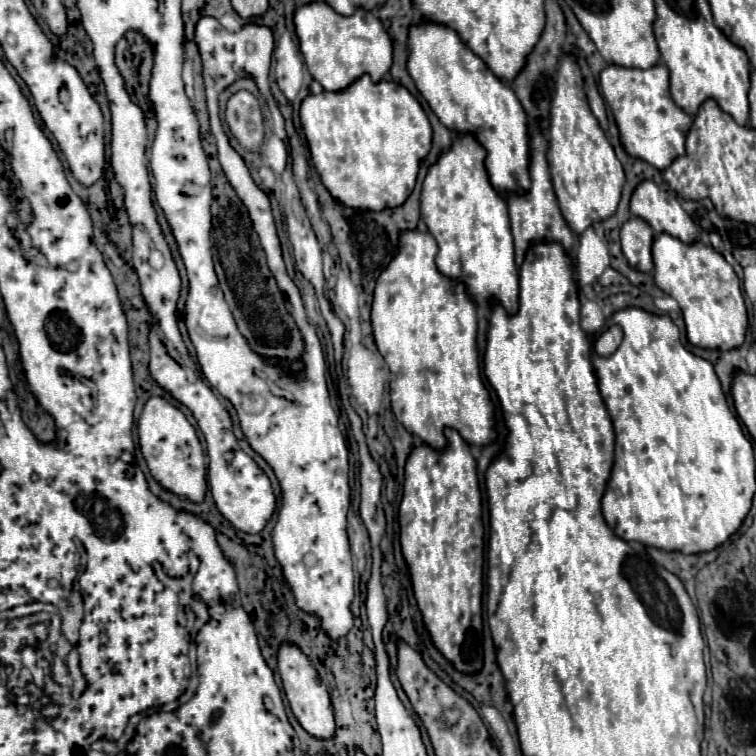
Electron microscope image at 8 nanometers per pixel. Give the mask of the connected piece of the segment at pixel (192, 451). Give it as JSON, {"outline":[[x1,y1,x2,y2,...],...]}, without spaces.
{"outline":[[151,397,143,407,137,431,139,431,139,447,153,479,163,489,183,499,189,499,191,503,203,503,207,493,205,457,195,427,187,421,187,417,177,407,169,405,165,399]]}

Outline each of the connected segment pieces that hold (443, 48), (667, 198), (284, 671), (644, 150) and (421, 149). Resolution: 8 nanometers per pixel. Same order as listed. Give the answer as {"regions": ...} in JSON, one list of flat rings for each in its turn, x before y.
{"regions":[[[433,21,411,25,407,47,407,71,441,123,451,131,473,133,477,137,487,149,485,167,489,179,501,193,527,193,531,185,527,171,527,115,511,87,501,81,447,25]],[[641,181,641,185,637,185,637,189,633,191,633,197,631,197,631,213,641,217,641,219,645,219,653,227,655,235,669,233,669,235,673,235,673,237,677,237,681,241,697,241,701,237,699,225,679,205,677,197,671,195,669,191,659,189,659,185,655,181]],[[281,645,279,649,279,675,283,681,283,691,287,695,287,701,291,705,291,711,299,725,317,739,331,739,335,735,335,717,333,717,333,705,327,687,321,683,315,667,309,663,309,659,299,651,295,645]],[[663,63,651,69,607,65,600,73,599,85,621,131,621,143,629,155,645,159,661,171,667,169,677,157,685,155,685,137,693,119,671,99,669,69]],[[361,75,357,81,353,81,347,89,341,89,341,91,323,91,319,95,313,95,309,93,303,103,301,103,301,111,299,111,299,117,301,117,301,125,303,125,303,133,305,133,305,139,307,139,307,145,309,145,309,151,311,151,311,159,313,159,313,165,323,181,323,185,329,189,329,193,341,201,343,205,349,205,349,207,355,207,355,209,371,209,371,211,381,211,385,207,397,207,401,205,407,195,413,191,415,187,415,179,417,179,417,171,419,171,419,163,421,159,429,153,431,149,431,125,429,125,429,119,421,107,421,103,399,83,395,81,387,81,387,79,381,79,377,83,371,81,369,75]]]}

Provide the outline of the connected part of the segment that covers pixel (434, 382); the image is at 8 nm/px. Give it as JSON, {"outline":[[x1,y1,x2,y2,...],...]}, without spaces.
{"outline":[[405,229,399,237,397,257,381,271,377,277,377,285,373,291,371,305,371,325,373,325,373,341,377,351,389,365,393,373,391,381,391,409,393,415,405,425,409,433,421,437,433,449,445,447,443,429,451,427,465,437,465,441,475,445,487,445,495,439,493,431,493,405,489,393,479,375,477,361,477,315,475,303,469,297,463,281,453,281,445,277,435,265,435,237,429,231,421,229]]}

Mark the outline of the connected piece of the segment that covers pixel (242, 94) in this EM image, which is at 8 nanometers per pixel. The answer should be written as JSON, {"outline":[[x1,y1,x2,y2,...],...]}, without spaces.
{"outline":[[237,91,227,101,225,121,241,147,245,147,247,151,257,151,261,147,263,115,259,101,249,91]]}

